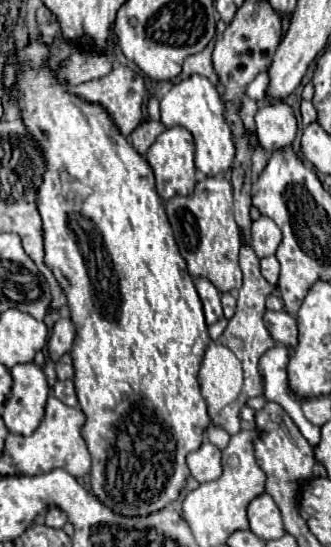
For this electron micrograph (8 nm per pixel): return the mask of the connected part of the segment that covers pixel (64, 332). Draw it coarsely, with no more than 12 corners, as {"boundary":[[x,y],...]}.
{"boundary":[[59,319],[47,343],[53,363],[75,339],[71,319]]}

